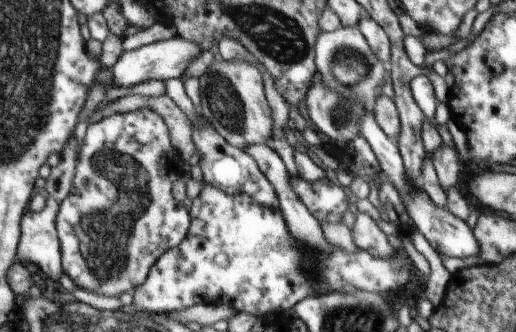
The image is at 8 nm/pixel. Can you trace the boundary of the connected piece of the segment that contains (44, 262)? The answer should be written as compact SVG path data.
M46 196L47 204L41 212L29 210L21 220L19 250L16 262L26 266L35 264L42 276L50 283L59 280L64 273L61 264L63 246L56 228L56 215L59 214L59 203Z

